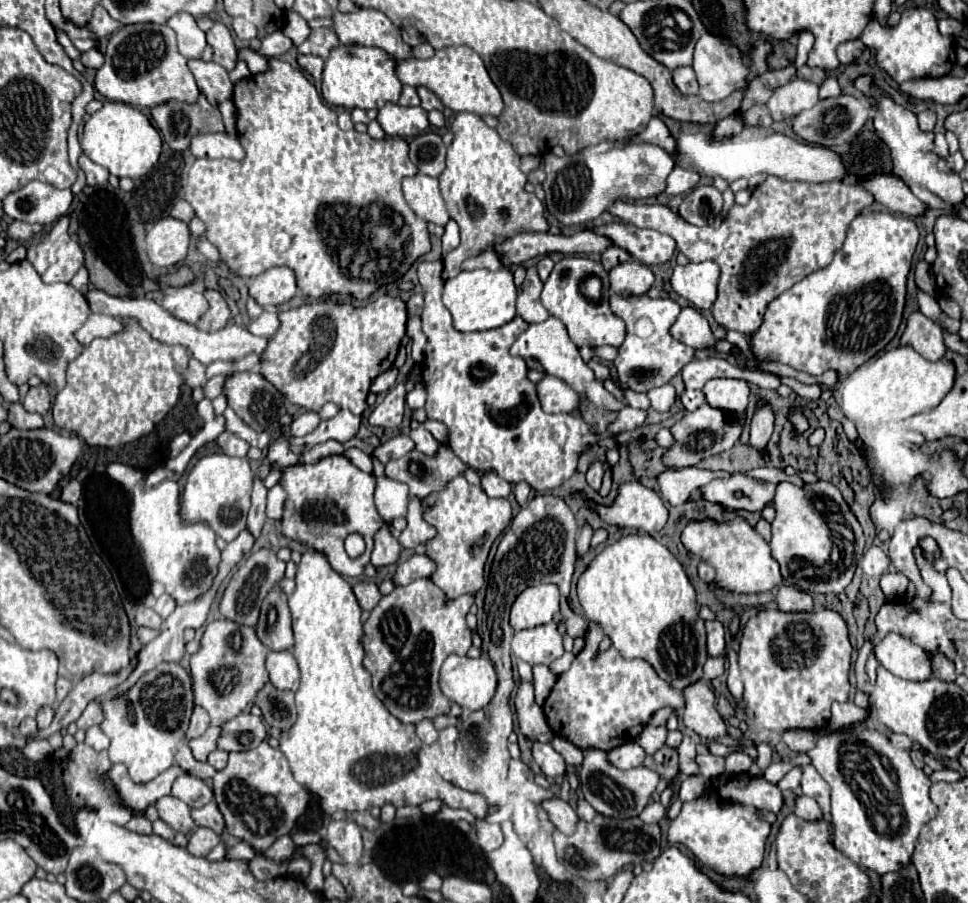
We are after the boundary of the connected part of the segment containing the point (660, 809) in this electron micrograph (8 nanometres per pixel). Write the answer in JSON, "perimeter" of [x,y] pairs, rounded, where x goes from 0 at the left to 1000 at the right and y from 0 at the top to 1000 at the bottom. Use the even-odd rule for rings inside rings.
{"perimeter":[[[673,888],[670,893],[666,893],[666,897],[660,901],[660,906],[664,910],[673,913],[673,910],[681,910],[687,904],[687,899],[689,899],[689,895],[683,888]]]}

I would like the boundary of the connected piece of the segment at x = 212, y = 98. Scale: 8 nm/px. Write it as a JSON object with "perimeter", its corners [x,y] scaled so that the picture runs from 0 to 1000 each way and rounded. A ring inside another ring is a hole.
{"perimeter":[[[195,66],[195,78],[201,84],[204,97],[208,100],[208,104],[212,104],[212,109],[224,117],[226,113],[239,109],[241,104],[241,93],[237,89],[237,82],[230,73],[218,69],[210,69],[210,66]]]}

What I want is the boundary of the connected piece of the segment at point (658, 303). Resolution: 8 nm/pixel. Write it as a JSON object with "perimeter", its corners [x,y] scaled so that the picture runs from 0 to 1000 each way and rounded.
{"perimeter":[[[631,326],[629,328],[629,337],[633,348],[637,348],[637,352],[642,352],[648,361],[648,370],[646,370],[646,379],[639,383],[639,392],[633,399],[637,414],[639,414],[639,423],[644,423],[648,430],[656,432],[656,434],[670,434],[677,427],[685,427],[689,425],[699,412],[704,412],[704,408],[708,403],[712,403],[714,399],[718,399],[718,388],[708,383],[706,379],[699,379],[693,370],[691,363],[695,361],[695,357],[699,354],[699,348],[704,346],[704,339],[693,332],[693,330],[670,330],[668,326],[662,328],[639,328],[639,326]]]}

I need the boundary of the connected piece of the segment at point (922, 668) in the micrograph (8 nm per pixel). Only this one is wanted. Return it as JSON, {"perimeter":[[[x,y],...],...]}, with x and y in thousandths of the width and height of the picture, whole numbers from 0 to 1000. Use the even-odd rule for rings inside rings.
{"perimeter":[[[916,702],[908,713],[904,713],[904,726],[910,738],[929,751],[951,755],[964,749],[962,729],[929,702]]]}

